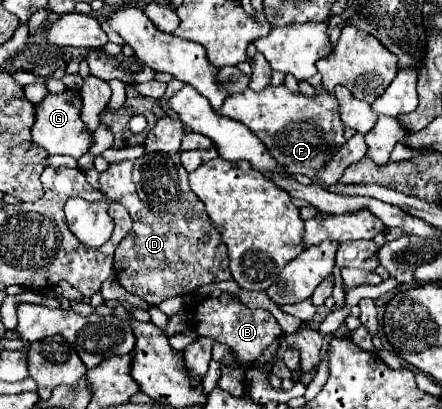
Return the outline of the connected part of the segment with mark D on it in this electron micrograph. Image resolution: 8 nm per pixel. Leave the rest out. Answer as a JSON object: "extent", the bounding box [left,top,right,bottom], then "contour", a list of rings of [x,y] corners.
{"extent":[99,152,231,306],"contour":[[[151,152],[151,154],[143,154],[137,160],[113,162],[105,172],[101,172],[99,184],[101,184],[99,190],[109,200],[121,202],[133,220],[131,232],[123,238],[123,242],[115,250],[115,264],[113,264],[115,276],[127,292],[137,294],[149,306],[157,306],[165,298],[185,296],[193,292],[197,286],[231,278],[227,266],[229,256],[225,244],[221,242],[221,234],[209,220],[203,202],[191,192],[185,168],[181,164],[175,164],[173,156]]]}

